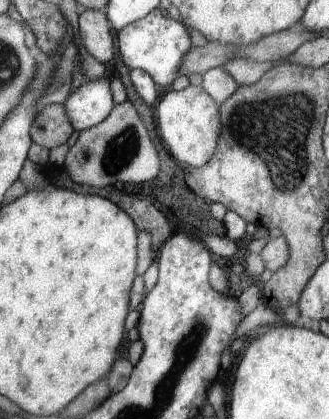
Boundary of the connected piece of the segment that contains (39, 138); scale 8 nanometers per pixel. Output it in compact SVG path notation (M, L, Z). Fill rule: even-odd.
M63 103L47 104L36 114L30 128L30 137L35 144L51 150L65 144L74 128Z

